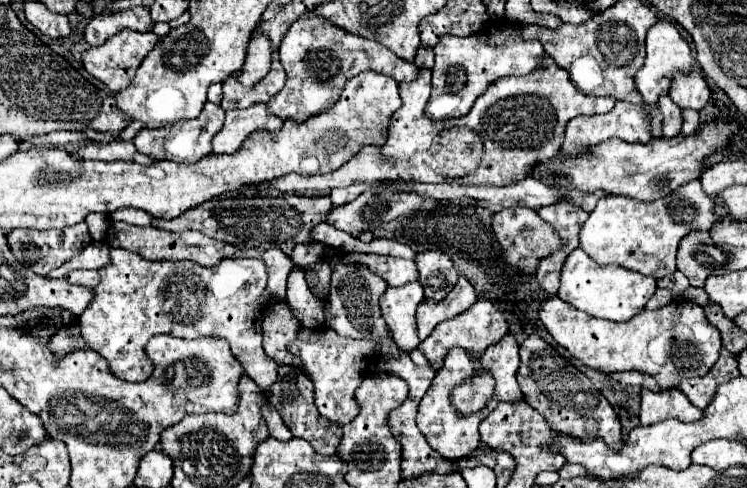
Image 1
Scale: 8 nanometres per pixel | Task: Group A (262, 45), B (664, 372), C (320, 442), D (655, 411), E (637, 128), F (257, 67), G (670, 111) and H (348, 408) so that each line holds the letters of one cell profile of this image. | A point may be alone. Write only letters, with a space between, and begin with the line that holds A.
A F
B
C
D
E
G
H

